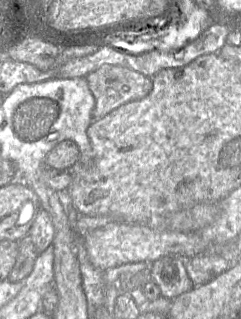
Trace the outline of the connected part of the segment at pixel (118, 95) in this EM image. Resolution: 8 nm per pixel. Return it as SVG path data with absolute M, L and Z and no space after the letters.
M103 65L86 79L95 98L93 121L128 102L146 97L153 88L151 77L117 65Z

